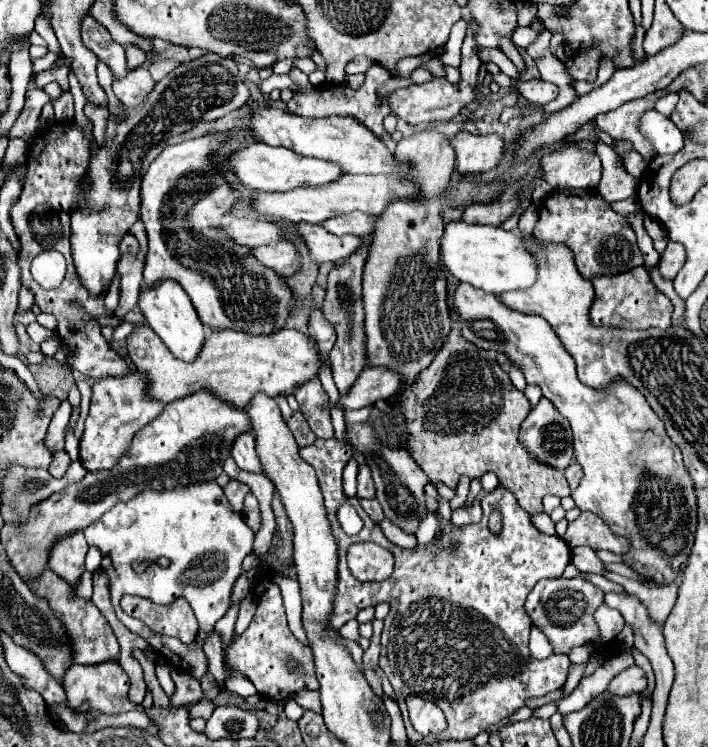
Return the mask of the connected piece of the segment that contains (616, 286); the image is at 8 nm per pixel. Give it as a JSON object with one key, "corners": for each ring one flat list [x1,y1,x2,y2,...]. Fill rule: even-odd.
{"corners":[[638,266,630,272,622,272,618,276,600,276,592,280,596,288,596,300,590,310,590,320,596,326,612,326,612,328,668,328,672,324,672,302,658,292,652,284,644,266]]}

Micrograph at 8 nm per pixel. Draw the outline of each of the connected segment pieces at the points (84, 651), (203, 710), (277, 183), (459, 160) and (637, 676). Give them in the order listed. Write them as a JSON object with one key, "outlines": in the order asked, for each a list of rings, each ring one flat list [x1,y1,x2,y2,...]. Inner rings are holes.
{"outlines":[[[48,570,46,574,42,574,40,580,36,580,32,584,32,590,48,602,50,610,64,624,64,628,70,636,70,642,72,642,72,664,100,664,104,660,110,660,110,658,116,660,118,658,118,652,120,652,118,640,116,640,110,624,102,616,102,612,90,600,76,596,72,592,72,586,68,586,60,576,56,576,54,572]],[[202,700,202,702,198,702,198,704,194,704,194,706,190,708,190,718,196,718,196,716,200,716,200,718,208,720,208,718,212,716,214,708,216,708,216,706,214,706,212,702,208,702,208,700]],[[256,142,236,152,230,164,234,168,234,174,240,178,244,186,250,186,252,190,264,190,264,192,288,192,298,186,324,186,342,176,342,170,338,164,318,160,318,158,298,156,296,152,290,152,288,148,268,146,264,142]],[[470,132,456,134,450,144,456,150,456,168,462,176,480,174,500,164,504,156,504,138,498,134,474,136]],[[630,666,622,670,614,680,608,684,610,692,618,692,624,696,624,692,642,692,646,688,646,674,640,666]]]}

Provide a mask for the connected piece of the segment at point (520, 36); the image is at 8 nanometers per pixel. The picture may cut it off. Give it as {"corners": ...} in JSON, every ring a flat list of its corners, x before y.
{"corners":[[536,20,532,28,518,28,518,32,514,32,512,36,512,44,514,46,520,46,520,48,526,48,530,42,536,40,536,36,544,30,544,26]]}

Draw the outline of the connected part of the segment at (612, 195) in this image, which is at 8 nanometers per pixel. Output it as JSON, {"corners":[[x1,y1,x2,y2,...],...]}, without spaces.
{"corners":[[596,142,596,154,602,160,604,176,600,180,598,192,602,198,608,202,618,202,626,200,636,194,636,178,626,172,626,168,620,164,618,154,604,142]]}

